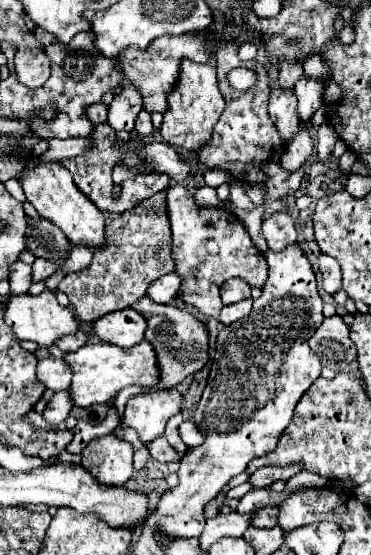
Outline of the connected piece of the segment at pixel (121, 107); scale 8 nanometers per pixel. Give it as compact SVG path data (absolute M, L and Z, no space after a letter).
M125 86L119 96L113 98L109 104L107 122L113 130L131 132L135 126L135 118L141 112L141 92L133 90L133 86Z

